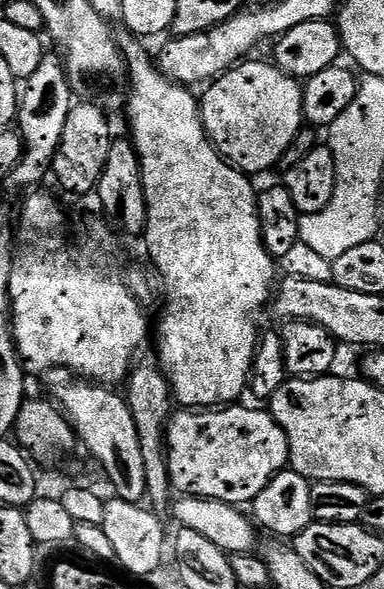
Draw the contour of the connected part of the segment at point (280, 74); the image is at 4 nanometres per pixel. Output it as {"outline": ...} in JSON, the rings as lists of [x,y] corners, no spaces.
{"outline":[[[246,59],[229,68],[221,77],[214,78],[205,86],[206,94],[201,94],[202,125],[206,129],[210,141],[218,148],[221,157],[226,158],[235,169],[241,169],[247,175],[262,173],[265,169],[277,166],[281,162],[284,151],[296,139],[296,135],[304,128],[302,116],[302,85],[299,78],[290,77],[277,65],[266,61]]]}

